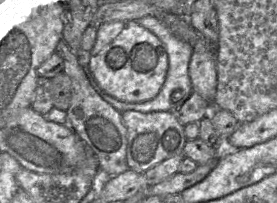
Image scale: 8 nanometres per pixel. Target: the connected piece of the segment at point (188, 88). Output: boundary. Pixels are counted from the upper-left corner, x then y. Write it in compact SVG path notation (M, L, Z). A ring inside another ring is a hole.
M145 16L139 18L137 21L140 25L151 31L161 40L168 54L168 70L166 78L157 96L149 101L141 103L123 102L114 98L113 96L106 93L103 89L101 89L90 71L89 71L90 74L87 74L87 76L90 80L90 83L92 84L94 89L99 93L99 95L105 101L113 105L121 113L126 110L135 110L143 113L154 112L154 111L169 111L174 105L174 102L180 102L181 99L186 99L189 96L189 94L193 92L191 80L188 73L188 66L193 48L189 43L174 36L171 33L171 31L168 29L168 27L160 20L160 18L156 16Z

